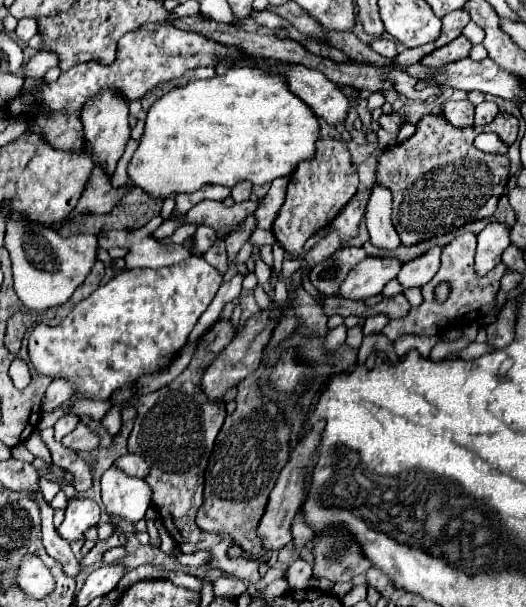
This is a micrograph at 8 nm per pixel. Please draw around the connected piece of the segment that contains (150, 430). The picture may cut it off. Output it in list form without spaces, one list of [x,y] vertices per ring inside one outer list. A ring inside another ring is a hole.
[[[218,320],[212,330],[202,338],[198,344],[192,362],[188,368],[172,380],[168,386],[152,392],[142,394],[134,402],[136,406],[136,420],[134,428],[128,438],[128,452],[136,452],[148,460],[150,474],[146,478],[148,486],[152,488],[152,504],[156,506],[162,524],[174,538],[174,542],[180,546],[184,554],[192,554],[196,550],[210,550],[212,552],[212,566],[220,568],[228,576],[236,576],[244,580],[246,584],[254,584],[260,580],[258,574],[258,562],[252,558],[230,558],[228,550],[234,546],[234,540],[230,536],[210,534],[196,526],[194,518],[198,508],[202,506],[202,492],[204,492],[204,472],[208,458],[214,448],[216,434],[222,428],[222,422],[226,418],[226,408],[222,400],[208,400],[208,396],[202,390],[202,374],[206,368],[220,356],[220,352],[230,344],[234,338],[232,322],[230,320]]]

